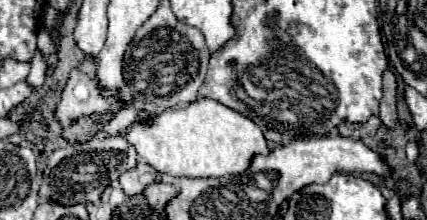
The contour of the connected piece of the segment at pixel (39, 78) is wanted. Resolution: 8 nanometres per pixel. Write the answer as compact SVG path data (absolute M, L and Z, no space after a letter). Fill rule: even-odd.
M36 49L36 55L32 57L32 69L28 75L28 83L34 85L34 89L40 89L46 81L46 75L48 75L48 63L46 59L42 59L42 51Z

